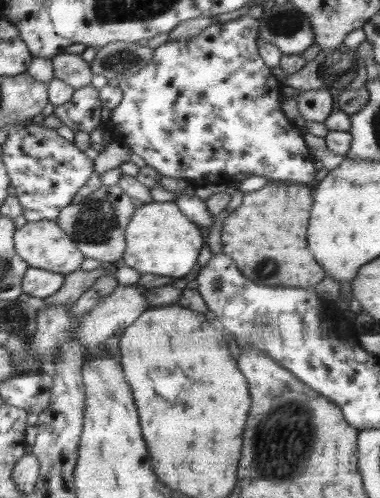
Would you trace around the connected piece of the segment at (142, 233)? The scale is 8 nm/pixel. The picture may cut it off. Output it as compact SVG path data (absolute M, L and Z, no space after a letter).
M149 202L143 203L135 210L125 230L124 262L139 274L158 274L158 276L186 276L196 260L202 254L202 234L198 225L194 224L175 202Z

